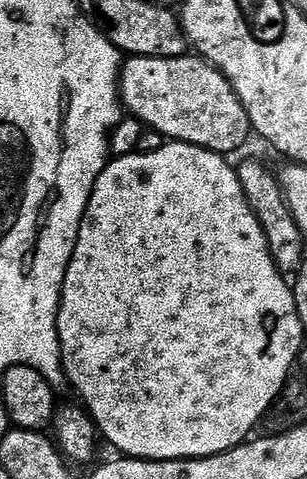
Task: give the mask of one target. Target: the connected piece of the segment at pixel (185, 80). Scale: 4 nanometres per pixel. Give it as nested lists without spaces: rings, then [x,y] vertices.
[[[199,55],[182,57],[134,57],[123,62],[120,71],[120,100],[123,108],[151,132],[160,133],[172,141],[185,141],[212,153],[229,155],[236,153],[248,141],[253,132],[246,107],[234,91],[234,87],[219,69]]]

